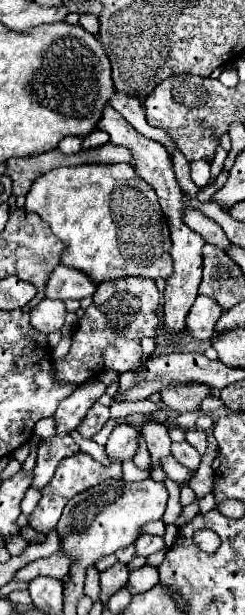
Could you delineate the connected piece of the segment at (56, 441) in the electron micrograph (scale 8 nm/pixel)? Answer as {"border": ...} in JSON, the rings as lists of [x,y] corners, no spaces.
{"border":[[[71,435],[43,439],[39,443],[37,465],[35,465],[35,471],[33,471],[31,487],[33,489],[43,489],[53,479],[59,461],[65,459],[65,457],[71,457],[75,453],[79,453],[79,445],[73,441]]]}

